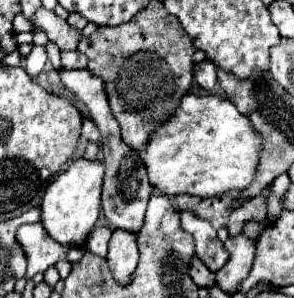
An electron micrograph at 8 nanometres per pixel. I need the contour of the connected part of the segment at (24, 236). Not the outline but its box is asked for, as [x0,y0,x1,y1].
[16,224,84,280]

